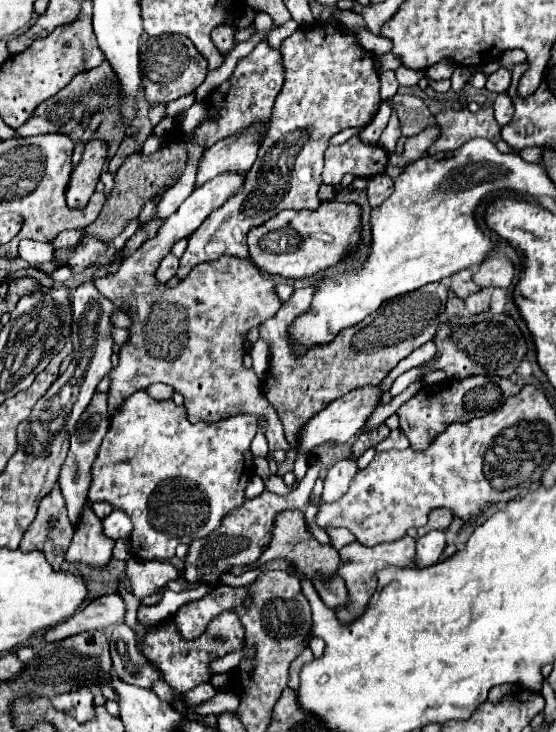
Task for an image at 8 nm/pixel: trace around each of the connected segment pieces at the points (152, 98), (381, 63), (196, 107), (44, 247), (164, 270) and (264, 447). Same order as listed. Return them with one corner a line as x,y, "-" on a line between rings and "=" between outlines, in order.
166,34
166,36
148,38
140,48
140,64
142,64
144,96
150,104
154,102
168,104
184,94
194,92
208,74
208,62
194,48
194,44
182,34
=
392,52
388,54
382,54
376,58
376,72
384,72
384,70
396,70
400,64
398,64
398,58
392,56
=
202,102
192,104
192,108
188,108
180,118
182,128
194,128
194,124
198,124
198,120
202,120
202,116
206,116
206,108
202,108
=
20,240
18,246
18,254
20,258
24,258
26,262
50,262
54,246
46,244
46,242
36,242
36,240
=
168,254
168,256
160,262
158,272
156,272
156,278
158,278
160,282
164,282
164,278
172,278
172,276
176,274
176,270
178,270
178,258
176,258
174,254
=
258,418
257,427
256,435
251,442
251,452
254,456
266,458
269,454
268,443
264,434
266,421
263,418

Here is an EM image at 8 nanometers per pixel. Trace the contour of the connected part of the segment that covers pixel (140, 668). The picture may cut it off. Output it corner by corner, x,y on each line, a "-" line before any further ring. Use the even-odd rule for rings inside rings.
116,624
110,636
110,654
116,662
116,674
120,680
140,688
152,688
160,680
160,672
140,656
136,648
136,634
128,624

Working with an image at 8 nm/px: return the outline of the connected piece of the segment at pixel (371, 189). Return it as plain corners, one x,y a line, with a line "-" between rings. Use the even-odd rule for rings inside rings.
382,172
382,174
377,174
373,178
370,178
370,180
368,178
367,194
370,194
370,201
368,200
370,206
374,208
374,206
382,204
382,202
390,196
392,188
394,188
392,178
390,178
390,176
388,176
385,172

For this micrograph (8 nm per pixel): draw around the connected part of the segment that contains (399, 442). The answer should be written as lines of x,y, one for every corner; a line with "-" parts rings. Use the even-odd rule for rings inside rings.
396,428
396,430
392,430
392,432
388,434
386,440
382,440
380,444
376,444
374,450
376,450
376,452
384,452
384,450
392,450
392,448
404,450
404,448
408,448
408,446
410,446
410,444
408,444
406,434
404,434
400,428

